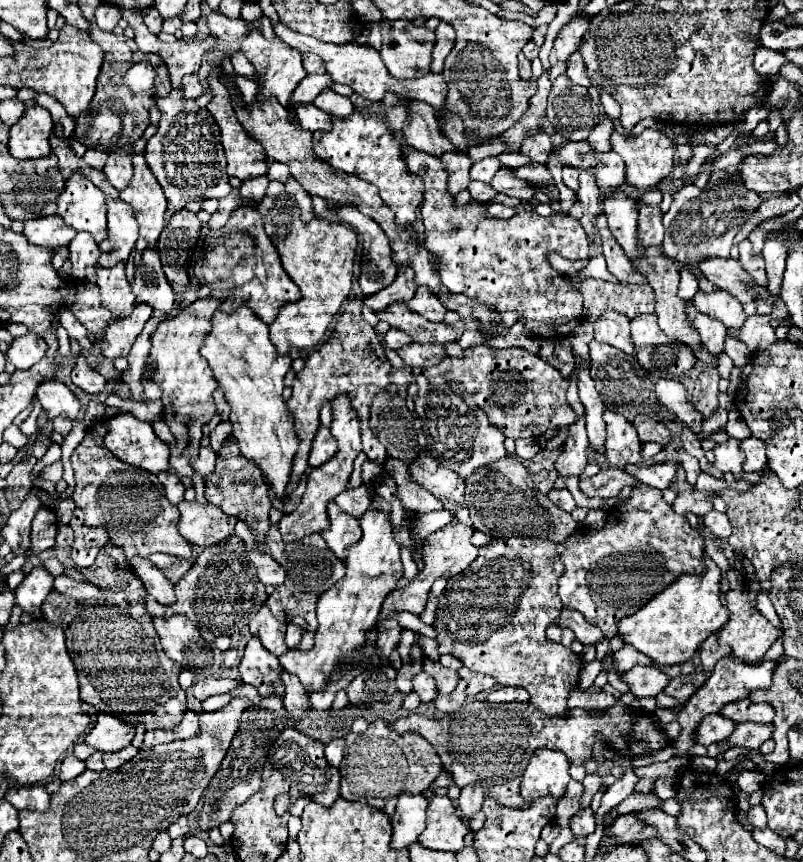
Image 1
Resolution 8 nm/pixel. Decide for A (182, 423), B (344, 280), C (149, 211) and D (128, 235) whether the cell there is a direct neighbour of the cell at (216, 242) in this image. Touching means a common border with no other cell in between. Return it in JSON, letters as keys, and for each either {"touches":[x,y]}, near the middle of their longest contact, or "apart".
{"A":{"touches":[218,296]},"B":{"touches":[270,236]},"C":"apart","D":"apart"}

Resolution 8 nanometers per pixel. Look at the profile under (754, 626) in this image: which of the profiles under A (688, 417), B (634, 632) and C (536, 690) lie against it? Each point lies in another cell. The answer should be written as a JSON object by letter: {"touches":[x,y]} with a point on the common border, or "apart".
{"A":"apart","B":{"touches":[727,610]},"C":"apart"}

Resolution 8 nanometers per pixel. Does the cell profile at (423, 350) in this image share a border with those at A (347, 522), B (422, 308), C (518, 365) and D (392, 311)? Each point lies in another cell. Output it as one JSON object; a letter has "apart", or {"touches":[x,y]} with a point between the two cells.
{"A":"apart","B":"apart","C":{"touches":[435,363]},"D":{"touches":[426,343]}}

